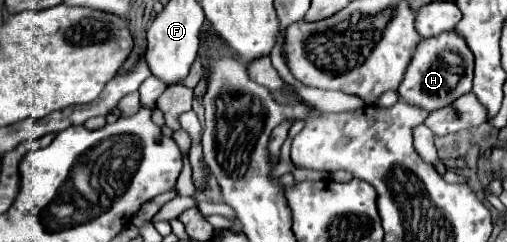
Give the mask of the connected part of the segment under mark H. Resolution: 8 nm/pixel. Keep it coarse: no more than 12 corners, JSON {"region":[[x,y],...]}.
{"region":[[454,31],[422,39],[398,87],[428,113],[472,91],[474,57]]}

